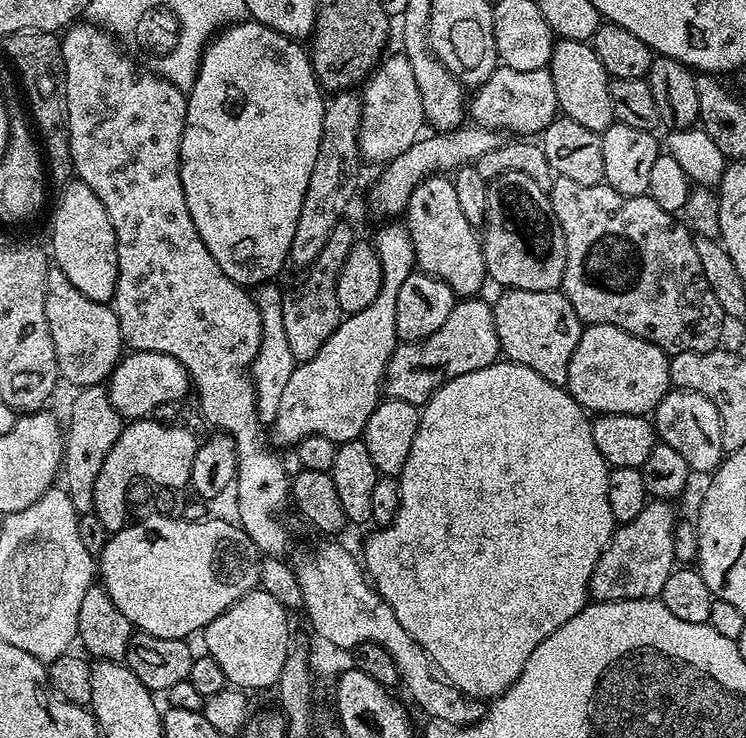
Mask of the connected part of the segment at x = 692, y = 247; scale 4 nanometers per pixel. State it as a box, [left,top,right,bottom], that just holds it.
[547,176,726,357]

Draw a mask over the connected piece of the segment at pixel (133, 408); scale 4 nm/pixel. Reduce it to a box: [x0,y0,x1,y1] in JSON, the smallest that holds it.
[106,351,190,418]

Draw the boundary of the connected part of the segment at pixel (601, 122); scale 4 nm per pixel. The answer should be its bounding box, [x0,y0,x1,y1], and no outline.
[547,39,614,132]

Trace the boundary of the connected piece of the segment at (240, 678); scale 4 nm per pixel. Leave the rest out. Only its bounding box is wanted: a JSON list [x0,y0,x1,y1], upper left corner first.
[202,590,290,690]

